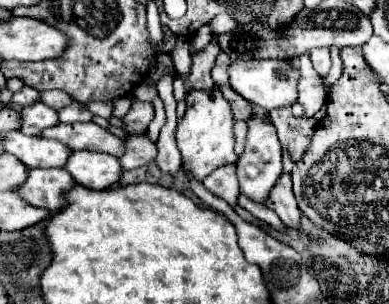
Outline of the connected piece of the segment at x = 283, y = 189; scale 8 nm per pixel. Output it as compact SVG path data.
M282 173L282 177L274 185L274 189L270 191L270 197L266 199L266 207L274 209L286 227L296 229L300 225L302 213L296 205L294 193L292 193L292 179L288 173Z

